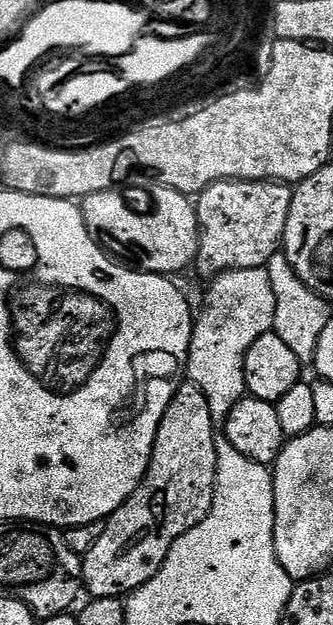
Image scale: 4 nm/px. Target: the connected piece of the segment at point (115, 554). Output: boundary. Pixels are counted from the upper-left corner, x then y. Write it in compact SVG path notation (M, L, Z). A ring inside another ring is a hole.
M182 384L178 386L167 412L163 412L163 420L159 424L159 432L155 436L155 444L151 452L151 460L139 488L117 511L105 522L103 536L95 543L91 552L83 555L81 563L81 580L86 591L90 590L93 598L121 598L138 590L147 580L151 580L159 572L163 560L167 560L167 552L195 524L211 512L213 490L217 486L217 444L218 435L213 435L215 419L211 408L207 408L207 400L198 386Z

